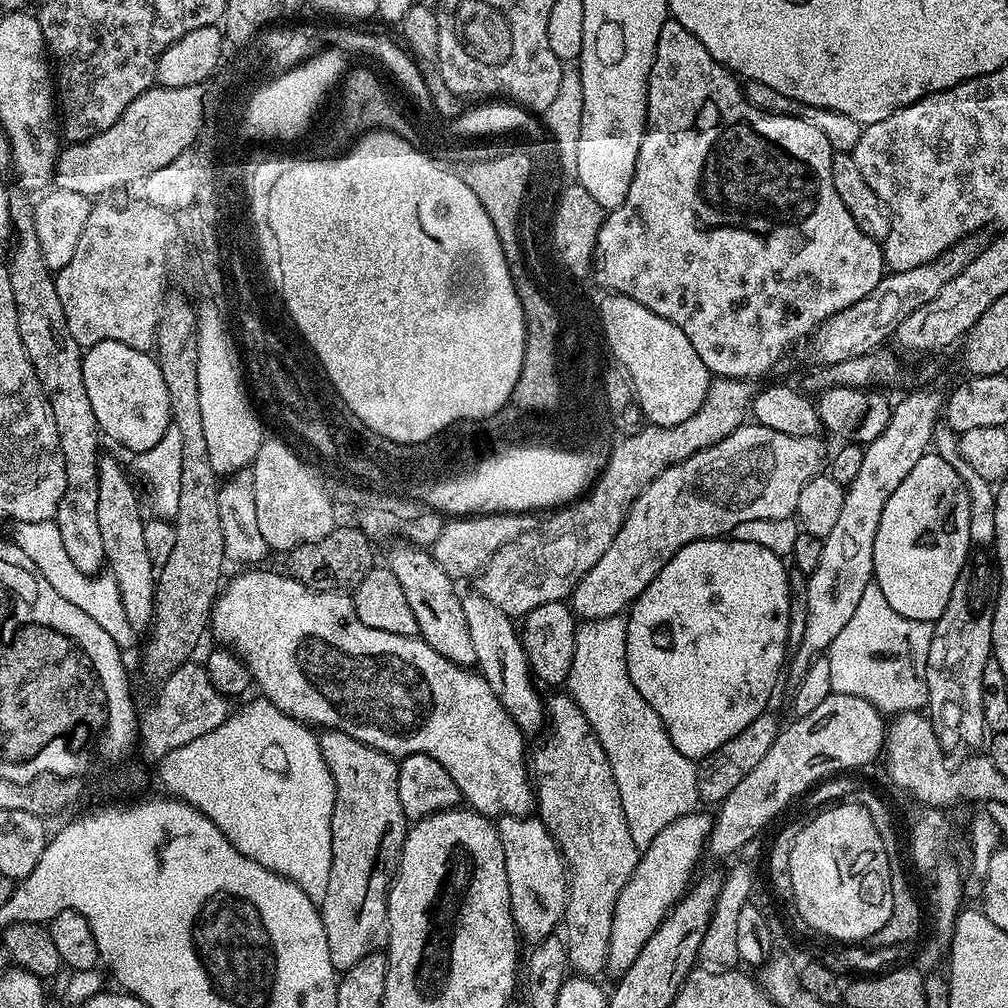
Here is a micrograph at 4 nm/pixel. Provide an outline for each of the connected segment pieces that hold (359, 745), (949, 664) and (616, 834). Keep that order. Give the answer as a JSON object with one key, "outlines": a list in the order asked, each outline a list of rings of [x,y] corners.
{"outlines":[[[[333,728],[321,731],[318,736],[322,758],[334,778],[334,806],[332,807],[332,861],[330,878],[324,881],[324,895],[319,901],[322,926],[330,946],[330,962],[337,973],[343,974],[350,966],[358,966],[371,952],[379,952],[388,943],[388,888],[400,864],[404,840],[408,837],[410,821],[402,810],[398,798],[398,764],[393,757],[379,752],[350,734]]],[[[966,600],[946,602],[946,610],[932,624],[930,654],[926,658],[927,711],[946,750],[976,750],[985,743],[982,718],[982,666],[993,659],[992,621],[987,615],[967,611]]],[[[561,694],[547,697],[546,716],[548,721],[543,733],[544,741],[530,752],[534,800],[538,805],[539,819],[544,821],[556,839],[560,853],[564,855],[564,863],[568,866],[568,901],[562,921],[562,936],[568,946],[568,963],[579,975],[596,978],[599,972],[603,973],[606,969],[614,908],[630,874],[634,874],[636,864],[640,861],[641,849],[636,848],[634,838],[630,838],[630,826],[626,826],[626,810],[622,810],[622,794],[618,794],[618,782],[614,782],[610,758],[606,758],[602,742],[598,742],[590,722],[586,722],[586,714],[582,714],[571,696]]]]}

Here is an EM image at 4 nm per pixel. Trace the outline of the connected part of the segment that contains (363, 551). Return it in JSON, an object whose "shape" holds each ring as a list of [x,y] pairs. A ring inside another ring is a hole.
{"shape":[[[337,525],[326,538],[318,542],[306,542],[302,546],[293,548],[287,553],[287,571],[292,579],[297,580],[315,592],[342,592],[351,594],[366,578],[368,571],[374,566],[372,560],[373,541],[357,526]]]}

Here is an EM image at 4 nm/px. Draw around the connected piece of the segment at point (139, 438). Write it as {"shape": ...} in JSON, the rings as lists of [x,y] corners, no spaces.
{"shape":[[[113,340],[98,342],[83,357],[82,382],[86,382],[86,394],[90,394],[90,406],[94,406],[94,418],[101,433],[129,448],[132,454],[150,450],[166,434],[172,419],[159,363],[148,352],[139,352]]]}

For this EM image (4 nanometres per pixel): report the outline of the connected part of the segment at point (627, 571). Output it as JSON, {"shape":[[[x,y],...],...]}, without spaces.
{"shape":[[[745,422],[734,429],[726,438],[722,438],[722,442],[718,442],[714,446],[710,446],[706,450],[702,450],[698,454],[694,454],[690,458],[670,466],[662,474],[658,474],[658,478],[654,478],[654,482],[650,482],[650,486],[643,488],[638,494],[636,501],[630,506],[630,510],[626,514],[626,518],[622,522],[614,542],[610,542],[610,550],[606,550],[606,554],[602,554],[602,558],[598,558],[598,562],[594,562],[591,570],[586,575],[581,576],[576,587],[572,589],[570,597],[572,611],[576,613],[581,621],[598,620],[601,616],[614,616],[623,613],[640,597],[642,590],[646,590],[646,586],[650,586],[650,582],[654,582],[654,578],[662,570],[662,566],[666,566],[666,562],[670,562],[670,558],[674,558],[674,554],[678,550],[682,550],[682,546],[686,546],[695,540],[714,540],[727,537],[734,530],[734,526],[739,526],[742,522],[750,522],[754,518],[786,518],[787,516],[792,516],[798,506],[798,494],[802,494],[802,486],[806,486],[806,482],[810,482],[810,478],[818,475],[823,469],[820,468],[823,464],[825,467],[826,452],[824,456],[824,444],[822,441],[823,439],[817,437],[792,437],[790,434],[768,429],[757,422]]]}

